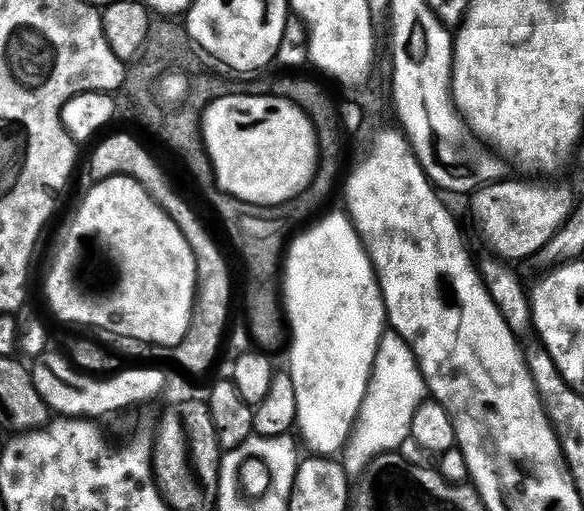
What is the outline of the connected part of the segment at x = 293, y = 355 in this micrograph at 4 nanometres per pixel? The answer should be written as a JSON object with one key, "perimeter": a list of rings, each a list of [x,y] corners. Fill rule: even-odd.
{"perimeter":[[[345,211],[334,212],[324,217],[322,224],[301,232],[293,237],[284,256],[284,308],[292,333],[288,344],[288,371],[292,386],[296,386],[297,431],[302,431],[307,446],[314,451],[311,453],[330,458],[346,447],[346,440],[360,414],[376,362],[376,350],[382,341],[382,333],[388,328],[388,317],[378,274]]]}

